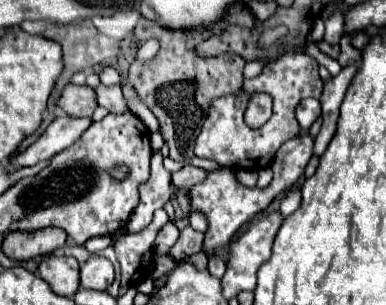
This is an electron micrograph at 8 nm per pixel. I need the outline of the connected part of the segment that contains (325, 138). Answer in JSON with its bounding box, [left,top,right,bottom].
[314,65,358,155]

